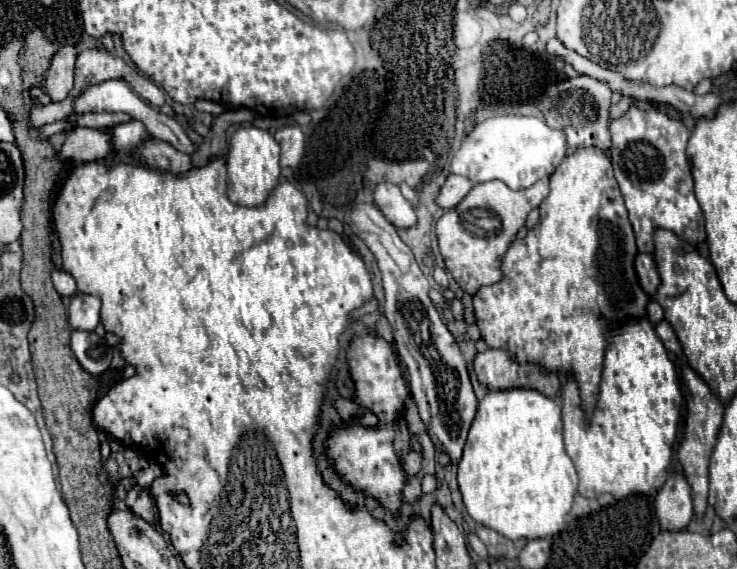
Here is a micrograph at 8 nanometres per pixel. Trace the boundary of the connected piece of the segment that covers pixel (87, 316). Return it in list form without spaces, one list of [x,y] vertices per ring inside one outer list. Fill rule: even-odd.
[[[77,294],[71,298],[69,304],[69,324],[75,330],[89,330],[93,332],[99,324],[99,308],[101,302],[89,294]]]

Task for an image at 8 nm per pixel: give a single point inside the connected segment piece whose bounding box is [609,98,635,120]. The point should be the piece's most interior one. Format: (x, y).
(621, 107)

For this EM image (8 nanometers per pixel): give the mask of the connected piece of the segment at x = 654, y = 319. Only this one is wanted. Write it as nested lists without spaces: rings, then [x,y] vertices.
[[[651,300],[647,306],[649,321],[655,325],[664,319],[664,311],[661,306],[654,300]]]

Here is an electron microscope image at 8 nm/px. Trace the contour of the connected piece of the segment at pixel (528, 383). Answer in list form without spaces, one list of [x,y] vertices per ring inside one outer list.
[[[489,348],[485,352],[477,352],[473,368],[479,384],[483,384],[487,390],[529,388],[553,398],[561,388],[561,380],[557,374],[543,374],[537,364],[521,366],[509,360],[509,354],[505,350]]]

